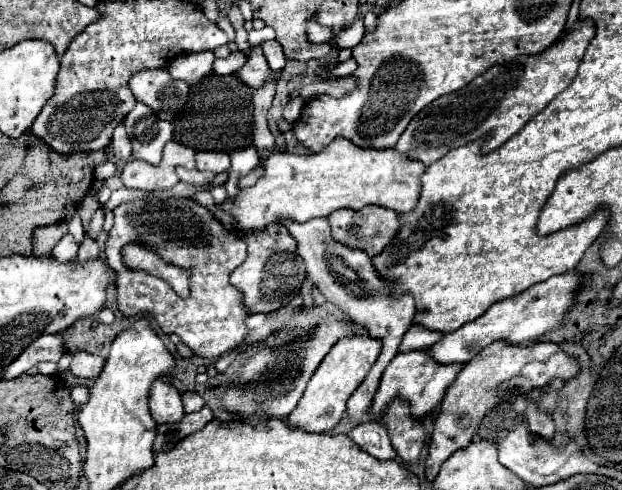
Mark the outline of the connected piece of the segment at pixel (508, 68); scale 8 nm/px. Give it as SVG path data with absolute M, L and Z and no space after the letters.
M578 22L574 26L574 30L570 30L560 42L556 42L552 48L548 48L546 52L538 54L538 56L518 56L512 62L504 64L504 66L492 66L486 74L478 76L476 80L472 80L468 86L464 86L458 92L446 94L442 98L436 98L434 102L430 102L430 106L426 106L426 110L422 110L422 114L414 116L410 120L410 126L404 130L404 134L400 136L396 150L406 152L410 158L418 158L422 160L426 166L430 166L432 162L440 160L446 152L450 152L452 148L458 148L462 144L474 142L478 138L482 138L482 134L486 138L486 152L502 146L510 136L514 136L532 116L538 114L538 110L544 110L544 106L562 90L568 88L568 84L574 80L574 74L580 66L580 60L584 56L584 50L588 48L590 40L594 38L594 26L590 22Z

